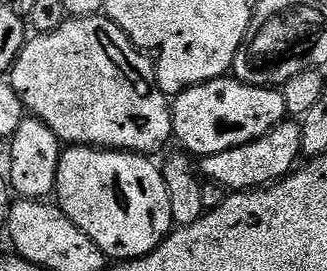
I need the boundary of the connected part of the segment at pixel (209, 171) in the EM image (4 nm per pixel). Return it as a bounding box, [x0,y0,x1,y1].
[199,119,303,191]

